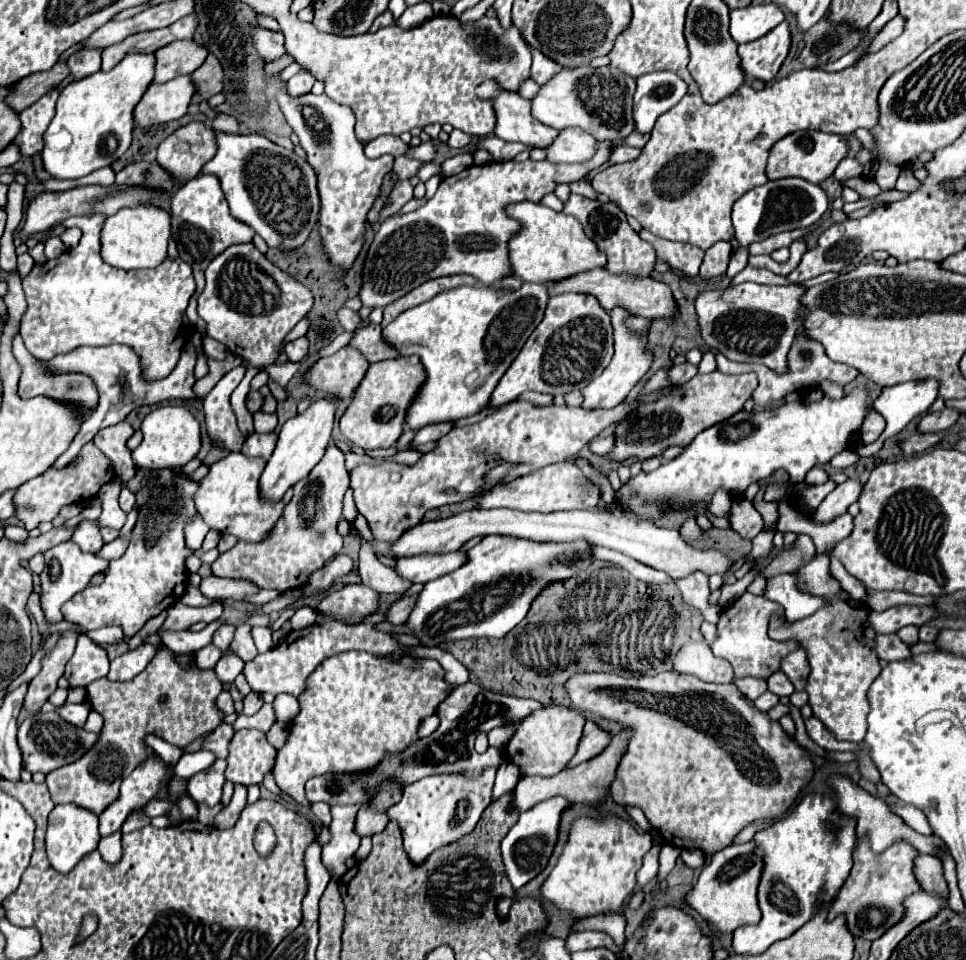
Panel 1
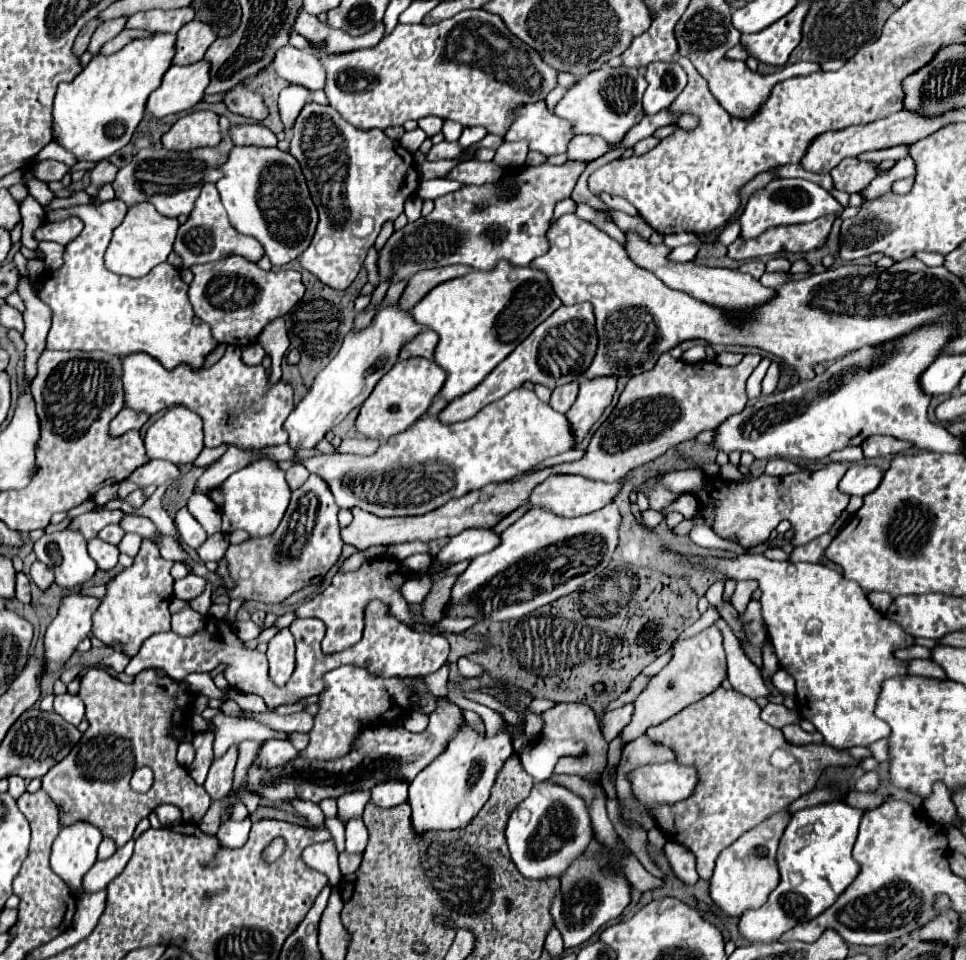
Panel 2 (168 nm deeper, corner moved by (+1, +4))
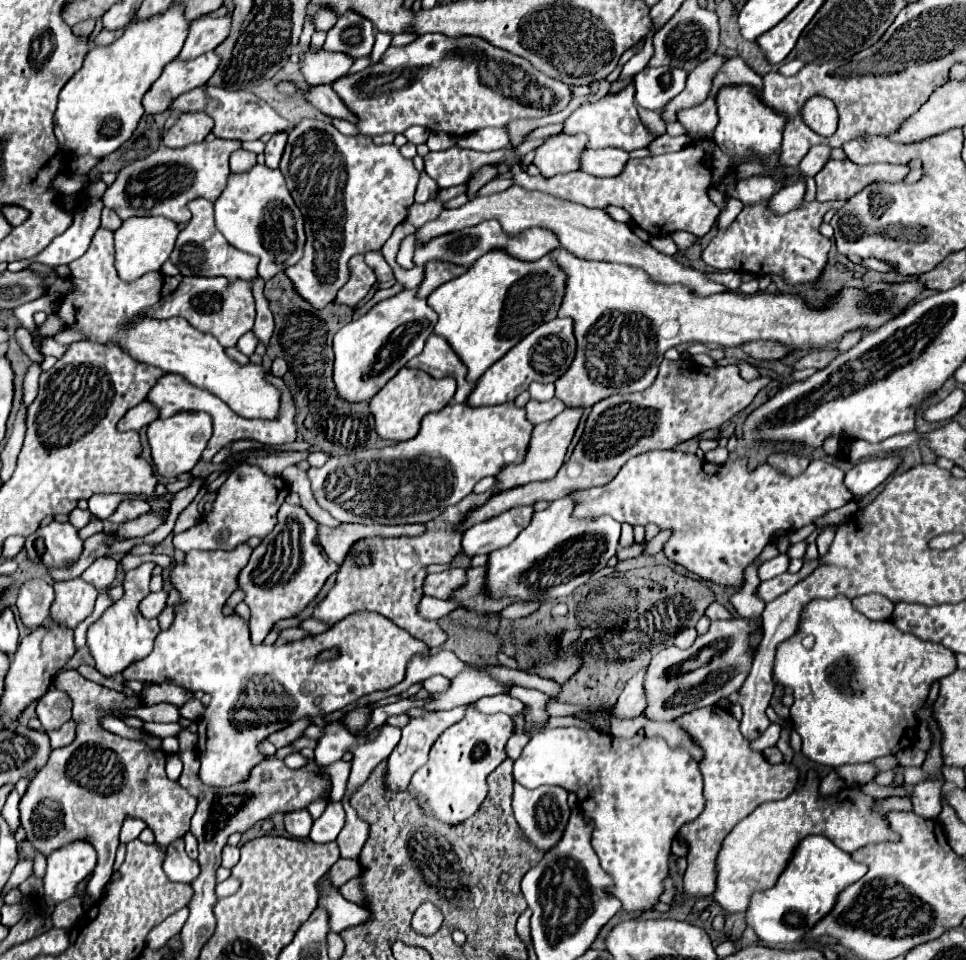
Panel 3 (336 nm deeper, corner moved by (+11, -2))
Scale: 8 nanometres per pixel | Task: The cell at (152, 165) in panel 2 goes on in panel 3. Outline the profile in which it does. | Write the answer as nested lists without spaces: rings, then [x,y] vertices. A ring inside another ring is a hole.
[[[214,140],[214,142],[198,142],[190,144],[188,148],[172,150],[160,146],[148,158],[134,160],[132,164],[124,166],[112,186],[102,196],[104,206],[112,208],[122,220],[132,216],[164,216],[174,220],[176,224],[186,224],[190,220],[190,210],[186,204],[198,196],[206,200],[216,200],[226,186],[228,156],[230,152],[242,146],[240,140]]]

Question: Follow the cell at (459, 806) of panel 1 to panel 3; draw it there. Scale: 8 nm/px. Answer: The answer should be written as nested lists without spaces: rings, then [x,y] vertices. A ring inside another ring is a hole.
[[[468,710],[466,716],[444,730],[434,742],[428,762],[418,768],[410,780],[410,790],[424,798],[432,816],[446,824],[460,824],[476,814],[486,798],[486,776],[496,770],[504,758],[504,744],[512,734],[512,722],[508,714],[480,714]]]

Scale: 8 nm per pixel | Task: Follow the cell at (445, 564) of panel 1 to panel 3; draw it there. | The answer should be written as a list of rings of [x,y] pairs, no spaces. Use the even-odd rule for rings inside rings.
[[[522,506],[512,508],[500,516],[494,516],[494,520],[474,524],[462,536],[462,554],[488,554],[496,548],[508,546],[520,534],[520,530],[524,530],[530,524],[532,514],[532,506]]]

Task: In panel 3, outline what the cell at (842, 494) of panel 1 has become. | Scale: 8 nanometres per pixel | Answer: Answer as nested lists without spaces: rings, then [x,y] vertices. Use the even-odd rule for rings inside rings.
[[[870,458],[858,462],[844,476],[846,488],[854,494],[854,500],[860,502],[866,494],[870,494],[878,484],[882,484],[898,466],[898,458]]]

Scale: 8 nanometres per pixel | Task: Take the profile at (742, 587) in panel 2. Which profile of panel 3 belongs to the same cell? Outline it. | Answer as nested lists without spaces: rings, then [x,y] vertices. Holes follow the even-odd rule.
[[[712,602],[710,606],[708,606],[708,610],[706,610],[706,616],[710,618],[710,620],[730,620],[732,618],[732,612],[724,606],[724,604],[720,604],[720,602]]]

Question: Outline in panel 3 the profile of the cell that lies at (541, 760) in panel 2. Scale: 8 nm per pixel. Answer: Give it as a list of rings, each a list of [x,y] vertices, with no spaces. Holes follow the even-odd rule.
[[[570,726],[570,728],[554,728],[554,730],[548,730],[548,732],[542,732],[542,734],[536,734],[530,738],[530,742],[526,744],[526,748],[522,750],[520,758],[514,760],[514,780],[526,788],[538,788],[542,784],[556,784],[556,786],[562,786],[564,790],[568,792],[574,792],[578,796],[578,804],[580,808],[584,810],[584,814],[594,822],[594,830],[592,830],[592,848],[594,852],[598,854],[600,858],[600,864],[602,868],[612,876],[614,880],[614,886],[612,886],[612,894],[620,898],[622,902],[622,910],[628,910],[628,912],[634,912],[634,910],[650,910],[656,902],[658,902],[658,896],[662,894],[664,886],[662,886],[662,880],[668,876],[668,856],[670,856],[670,844],[676,836],[676,832],[680,830],[682,824],[694,820],[700,810],[704,808],[704,796],[702,796],[702,774],[698,770],[698,762],[692,760],[692,756],[686,752],[686,750],[672,750],[662,738],[646,738],[646,736],[634,736],[634,738],[628,738],[628,740],[622,740],[622,738],[616,738],[616,736],[610,736],[610,734],[604,734],[596,728],[592,730],[582,730],[582,728],[576,728],[576,726]]]

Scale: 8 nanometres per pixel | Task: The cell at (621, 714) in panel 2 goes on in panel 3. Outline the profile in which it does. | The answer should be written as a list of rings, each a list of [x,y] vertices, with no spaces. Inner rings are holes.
[[[644,668],[642,672],[638,672],[638,674],[624,686],[624,690],[622,690],[622,694],[620,694],[616,706],[612,708],[612,714],[614,714],[616,718],[620,718],[620,720],[636,718],[636,716],[640,716],[640,714],[644,712],[644,706],[646,706],[646,700],[644,700],[644,686],[642,686],[642,682],[644,682],[644,672],[646,672],[646,668]]]

